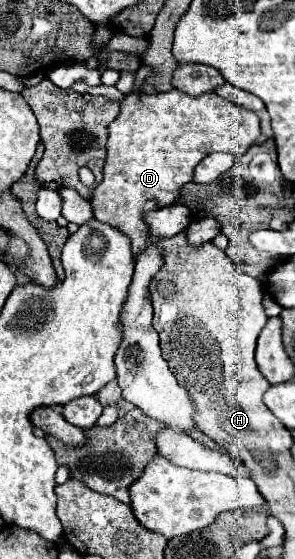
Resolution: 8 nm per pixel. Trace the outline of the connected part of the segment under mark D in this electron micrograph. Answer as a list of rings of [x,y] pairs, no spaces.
[[[180,90],[164,94],[132,92],[120,100],[120,114],[108,126],[108,156],[104,180],[94,188],[94,218],[130,238],[132,254],[138,258],[148,244],[144,212],[170,206],[180,190],[194,178],[194,168],[210,152],[232,152],[240,160],[260,134],[260,118],[226,102],[214,92],[188,96]]]

